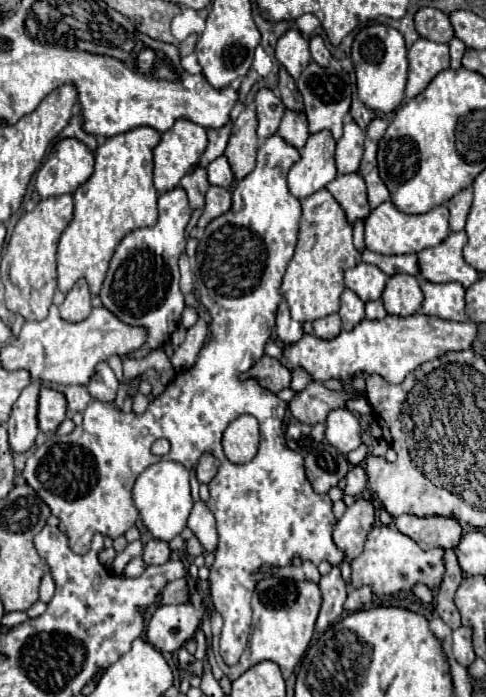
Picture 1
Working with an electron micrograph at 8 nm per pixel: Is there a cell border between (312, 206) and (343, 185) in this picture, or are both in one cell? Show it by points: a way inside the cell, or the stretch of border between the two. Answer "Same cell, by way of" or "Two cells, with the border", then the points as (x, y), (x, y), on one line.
Two cells, with the border (326, 188), (333, 195), (335, 201), (341, 205), (343, 211), (345, 211), (349, 225), (353, 226)

